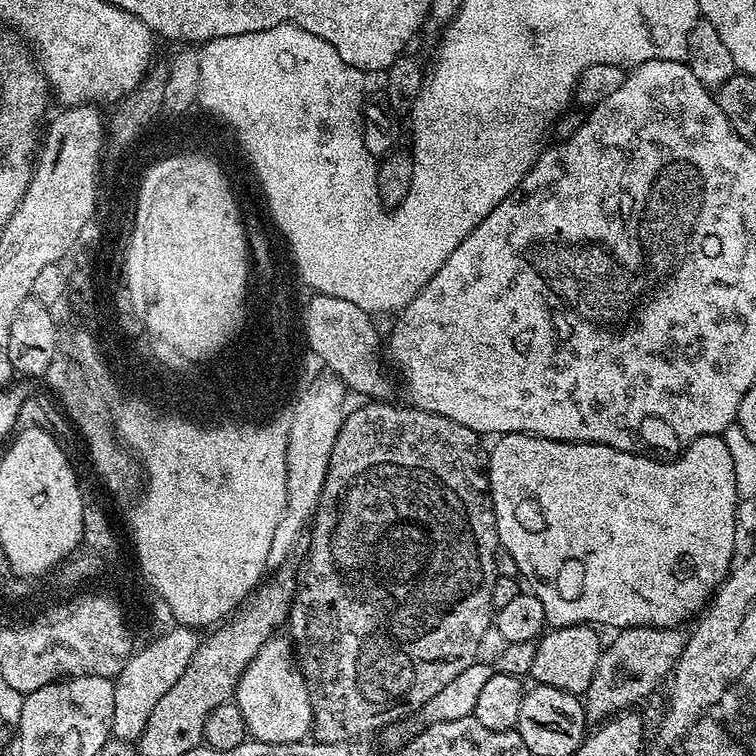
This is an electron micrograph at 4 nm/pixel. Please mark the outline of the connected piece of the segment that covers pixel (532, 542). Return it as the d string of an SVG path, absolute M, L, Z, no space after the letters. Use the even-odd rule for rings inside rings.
M510 432L499 437L500 440L492 448L492 453L486 456L486 475L488 477L488 492L490 493L490 507L492 510L492 519L496 530L496 539L499 547L510 554L514 558L519 575L528 579L527 587L533 596L538 598L538 602L542 602L542 610L544 611L544 619L552 628L565 628L571 624L587 624L589 626L601 626L605 624L611 630L619 630L621 628L675 628L683 625L687 616L695 617L711 601L717 588L723 584L724 579L728 577L730 569L733 567L734 559L732 555L736 552L736 536L738 529L736 524L736 505L738 497L736 495L736 487L734 486L734 462L730 459L730 450L726 450L726 442L723 435L703 436L698 438L693 444L687 445L683 449L684 452L677 460L651 460L645 454L637 454L634 452L620 452L616 448L611 448L605 444L574 444L570 440L547 440L541 436L527 436L521 432ZM648 516L676 516L676 520L672 520L672 536L660 536L660 532L664 532L664 528L660 528L660 524L648 524Z

